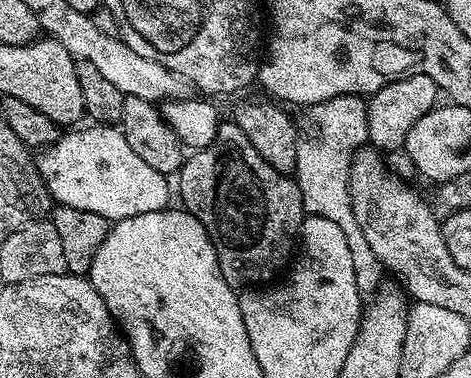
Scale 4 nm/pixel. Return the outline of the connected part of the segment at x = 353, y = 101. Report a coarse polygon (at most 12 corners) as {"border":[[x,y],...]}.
{"border":[[363,97],[307,111],[316,139],[294,177],[305,215],[334,220],[354,280],[386,277],[350,204],[352,155],[368,142]]}

